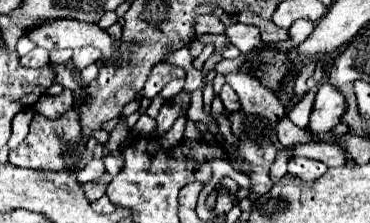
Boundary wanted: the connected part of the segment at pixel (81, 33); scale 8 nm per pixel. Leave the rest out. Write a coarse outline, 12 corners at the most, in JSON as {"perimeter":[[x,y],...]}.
{"perimeter":[[58,19],[28,31],[48,51],[92,45],[102,63],[120,55],[120,41],[94,23]]}

